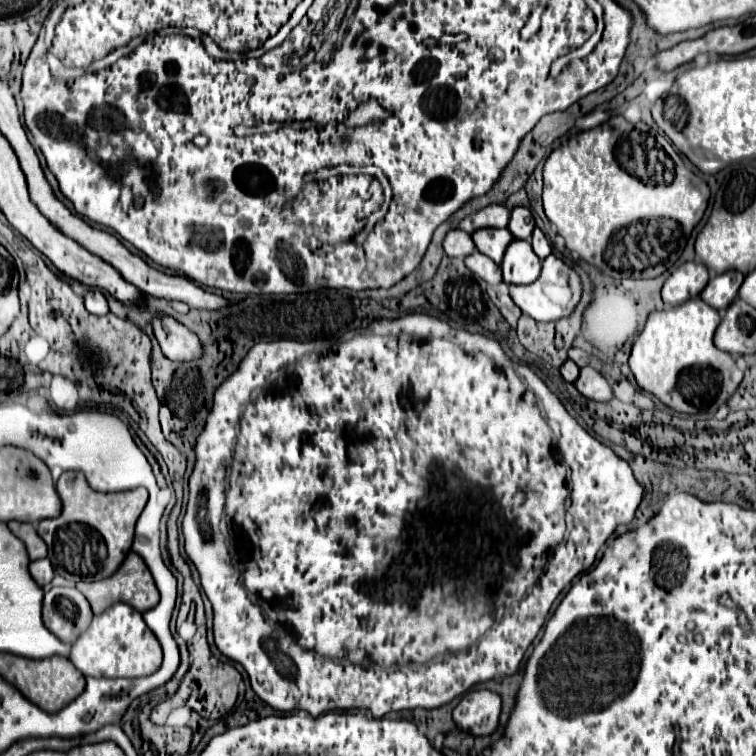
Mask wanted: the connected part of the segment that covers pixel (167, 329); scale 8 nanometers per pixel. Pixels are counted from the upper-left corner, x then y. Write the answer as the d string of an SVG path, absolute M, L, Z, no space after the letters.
M158 315L152 319L152 329L154 329L154 337L162 347L162 353L168 359L190 361L202 355L198 337L176 319L168 315Z

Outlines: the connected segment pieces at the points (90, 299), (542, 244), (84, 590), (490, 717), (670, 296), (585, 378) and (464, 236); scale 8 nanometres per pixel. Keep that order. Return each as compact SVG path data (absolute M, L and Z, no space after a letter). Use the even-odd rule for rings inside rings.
M88 291L84 295L84 303L86 303L86 309L96 315L96 317L102 317L102 315L108 315L110 309L108 309L108 301L104 297L102 291Z
M534 227L530 243L532 243L532 249L534 249L534 253L536 253L540 259L546 259L546 257L552 253L552 247L550 247L550 243L546 241L544 233L542 233L538 227Z
M132 551L126 555L124 563L120 565L120 569L114 575L110 575L108 579L102 579L102 581L94 581L94 583L78 583L76 589L90 601L90 605L94 609L94 615L104 613L104 609L108 609L108 607L112 607L114 603L120 603L120 601L132 605L140 613L156 607L158 601L160 601L158 589L156 589L154 579L152 579L152 573L148 571L142 557L138 553L132 553Z
M492 691L466 693L452 711L454 723L474 735L490 735L498 727L500 697Z
M702 263L680 265L662 287L662 301L666 305L680 305L696 297L708 283L708 269Z
M582 367L580 377L574 381L574 387L588 399L608 401L612 397L612 389L608 381L592 367Z
M452 229L446 233L446 239L444 239L444 251L446 255L450 257L468 257L472 251L474 251L474 241L468 233L464 233L462 229Z

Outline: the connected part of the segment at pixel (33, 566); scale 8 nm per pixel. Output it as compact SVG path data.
M48 559L32 561L32 563L30 563L30 575L32 575L32 579L34 579L40 587L44 587L46 583L50 583L52 577L54 577L54 571L52 571L50 561L48 561Z

